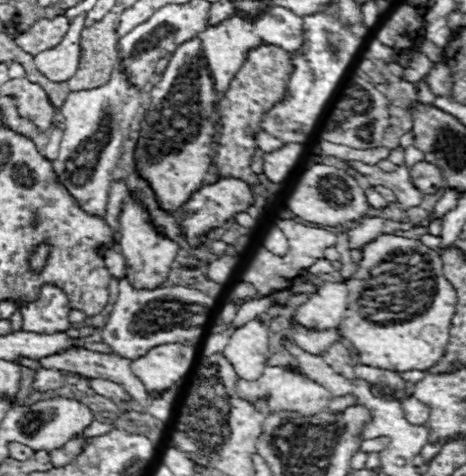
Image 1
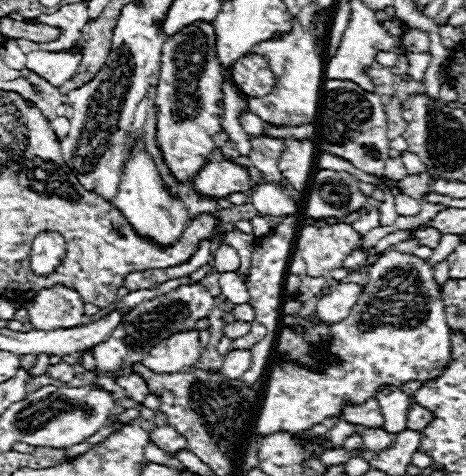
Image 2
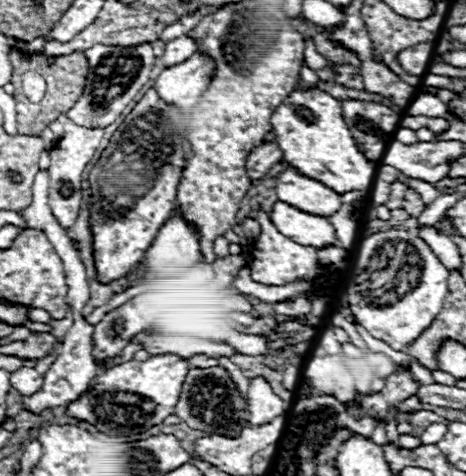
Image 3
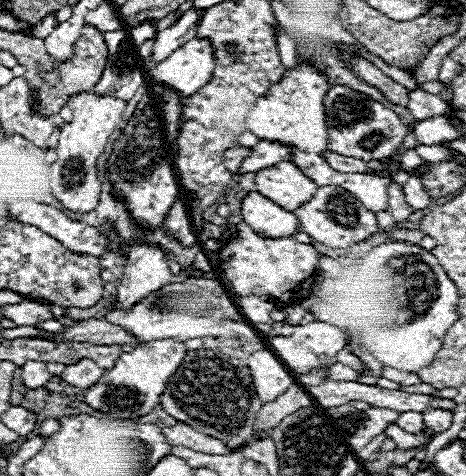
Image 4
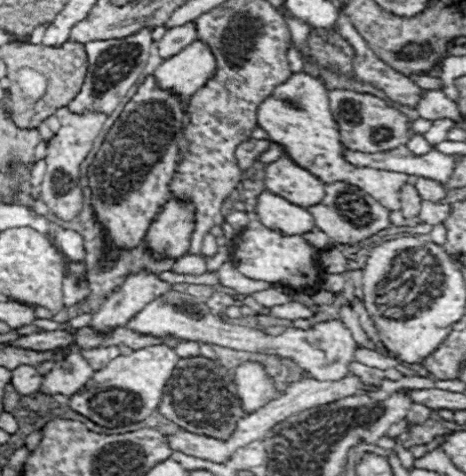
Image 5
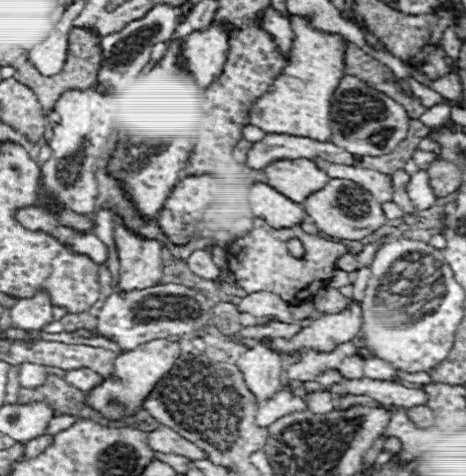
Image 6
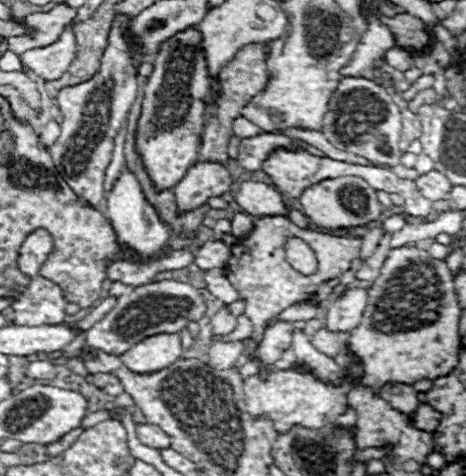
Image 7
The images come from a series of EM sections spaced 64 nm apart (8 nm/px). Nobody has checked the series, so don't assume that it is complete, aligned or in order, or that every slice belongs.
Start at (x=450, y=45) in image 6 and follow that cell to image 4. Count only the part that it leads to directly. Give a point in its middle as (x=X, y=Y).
(x=450, y=70)

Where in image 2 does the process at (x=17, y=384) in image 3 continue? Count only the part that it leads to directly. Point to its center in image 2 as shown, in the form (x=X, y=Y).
(x=63, y=373)

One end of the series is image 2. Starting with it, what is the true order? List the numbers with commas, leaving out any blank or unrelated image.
2, 7, 1, 6, 4, 5, 3

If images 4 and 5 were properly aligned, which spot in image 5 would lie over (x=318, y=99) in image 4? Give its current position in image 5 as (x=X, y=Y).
(x=324, y=96)

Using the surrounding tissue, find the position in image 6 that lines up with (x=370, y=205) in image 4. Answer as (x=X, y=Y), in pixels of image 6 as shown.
(x=380, y=200)

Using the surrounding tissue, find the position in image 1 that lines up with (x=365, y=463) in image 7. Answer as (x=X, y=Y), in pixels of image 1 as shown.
(x=357, y=459)

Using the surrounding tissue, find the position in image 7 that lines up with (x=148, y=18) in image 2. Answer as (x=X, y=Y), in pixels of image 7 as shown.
(x=142, y=17)

